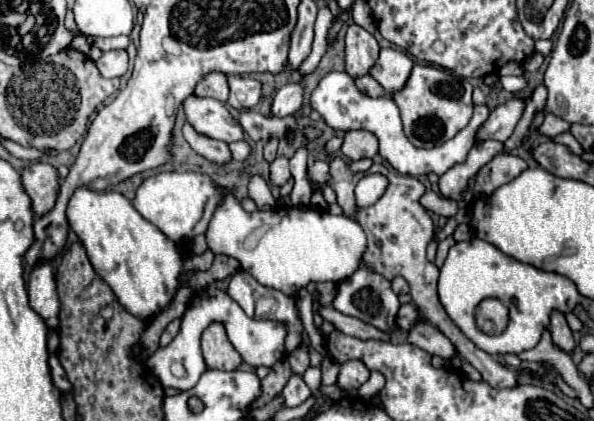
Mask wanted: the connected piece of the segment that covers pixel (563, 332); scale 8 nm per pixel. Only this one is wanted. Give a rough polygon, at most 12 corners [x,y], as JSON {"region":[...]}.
{"region":[[551,312],[553,344],[563,352],[573,350],[571,328],[563,312]]}

